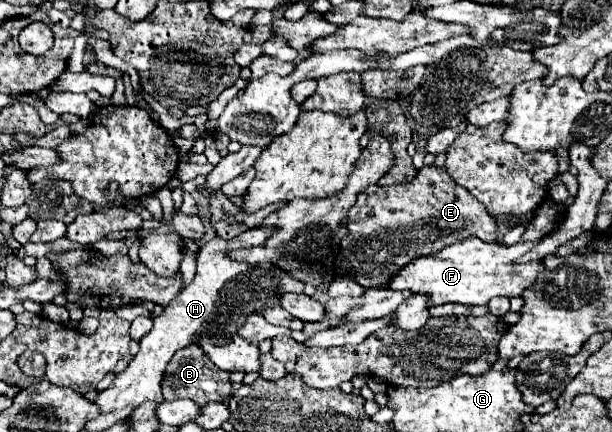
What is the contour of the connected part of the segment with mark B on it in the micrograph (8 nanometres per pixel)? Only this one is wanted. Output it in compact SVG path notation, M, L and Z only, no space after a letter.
M186 347L174 355L174 359L166 367L166 379L162 379L162 395L166 401L174 399L192 399L198 405L206 405L210 401L226 401L232 395L230 371L220 371L202 347Z

